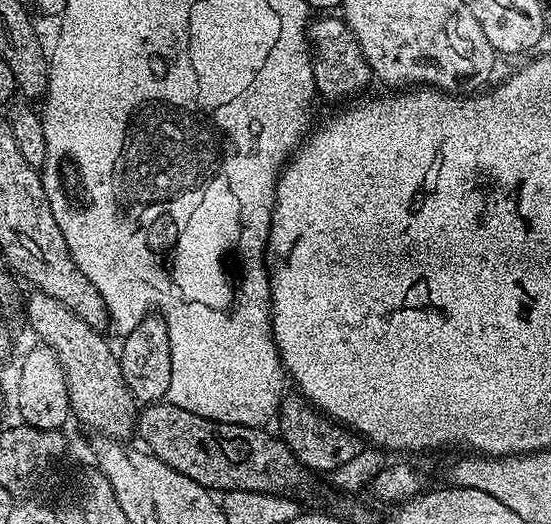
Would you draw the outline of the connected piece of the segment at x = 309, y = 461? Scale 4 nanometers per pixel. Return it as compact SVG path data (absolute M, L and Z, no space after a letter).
M299 394L285 395L280 403L278 413L279 435L288 449L295 454L297 460L313 473L327 472L332 474L336 469L345 465L362 449L362 440L359 435L353 434L349 429L339 425L323 412L312 407L303 396Z

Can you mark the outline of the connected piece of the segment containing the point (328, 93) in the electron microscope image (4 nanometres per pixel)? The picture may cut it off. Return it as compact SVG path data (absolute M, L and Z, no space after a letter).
M320 14L320 16L311 21L308 26L308 53L312 59L312 73L314 74L314 82L316 83L317 93L328 100L344 100L340 102L348 102L353 98L359 97L367 90L371 84L374 84L372 75L372 67L366 62L365 55L362 54L361 47L358 46L357 39L354 38L353 32L344 23L341 17L332 17L332 14Z

